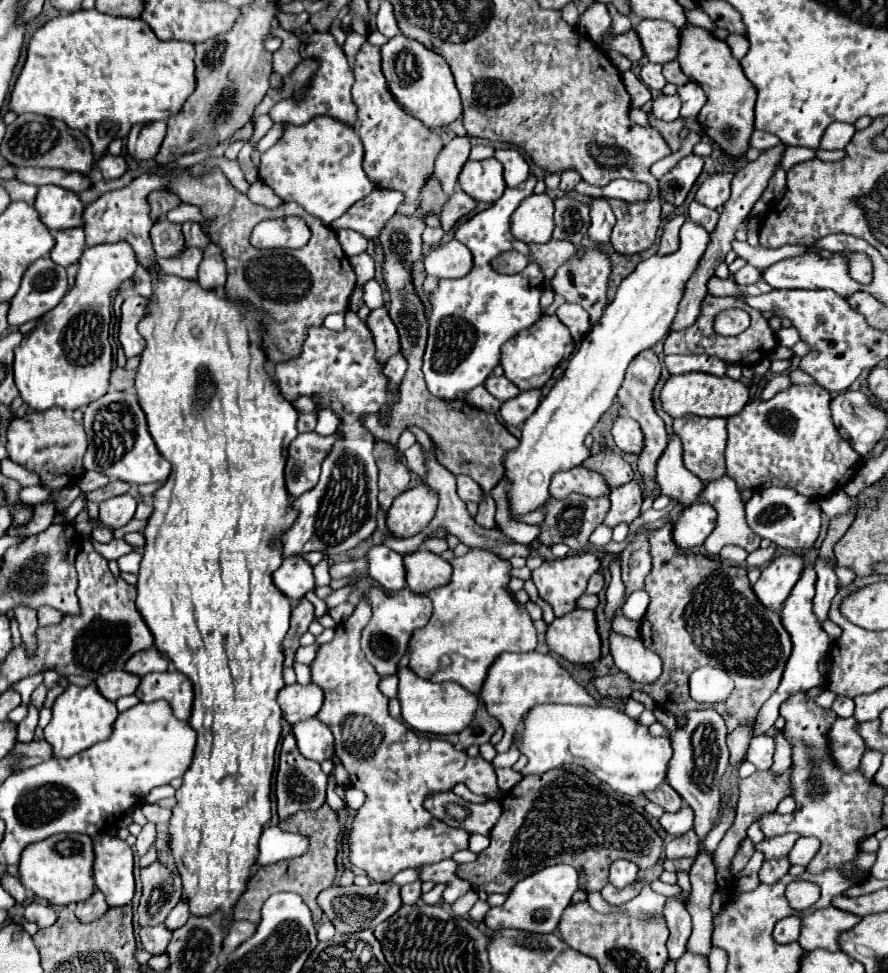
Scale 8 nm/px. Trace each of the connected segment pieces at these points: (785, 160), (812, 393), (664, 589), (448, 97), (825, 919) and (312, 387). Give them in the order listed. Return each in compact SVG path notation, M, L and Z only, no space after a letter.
M786 145L784 155L782 155L782 167L788 171L794 163L806 161L808 159L806 153L816 153L816 151L814 149L808 149L808 147L792 147L792 145Z
M792 385L772 399L754 399L744 407L742 413L728 419L728 447L726 447L726 475L736 481L738 491L756 491L762 487L792 487L800 495L822 499L834 489L846 485L862 465L858 455L848 441L840 437L830 415L830 393L820 385Z
M672 523L650 535L650 553L652 571L644 585L650 595L650 605L640 621L640 639L646 649L658 653L664 663L664 673L658 681L642 685L632 681L624 671L618 671L614 677L598 677L594 681L596 689L600 695L624 699L634 689L646 691L662 711L676 715L682 727L688 711L710 707L690 697L688 677L694 669L712 665L724 669L736 683L730 699L712 705L724 717L728 733L742 727L742 723L752 723L758 709L780 685L780 675L792 651L790 635L780 617L756 599L744 565L718 563L704 555L680 551L672 541Z
M396 35L380 47L382 73L396 101L420 119L426 127L446 127L462 115L462 101L454 83L454 75L444 57L436 55L432 49L408 39L406 35Z
M836 907L818 909L802 919L802 933L798 943L802 945L804 951L814 951L814 949L838 951L840 949L838 937L844 931L850 931L858 923L860 917L840 911Z
M346 311L344 331L330 331L326 327L310 329L300 355L276 365L276 379L282 395L290 401L296 401L302 395L318 395L320 399L316 411L300 413L300 433L314 431L318 411L330 407L340 419L338 431L342 435L324 459L316 487L294 501L300 515L282 535L284 557L304 555L310 551L326 551L326 555L350 551L374 533L378 513L378 467L372 455L376 439L362 425L362 417L376 413L390 395L386 387L388 381L374 359L374 341L368 327L360 321L356 311Z

